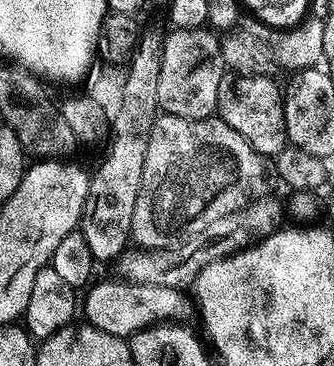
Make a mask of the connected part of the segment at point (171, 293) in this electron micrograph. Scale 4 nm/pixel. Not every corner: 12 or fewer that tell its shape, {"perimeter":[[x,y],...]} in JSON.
{"perimeter":[[129,281],[87,293],[85,322],[129,337],[185,320],[185,290]]}

